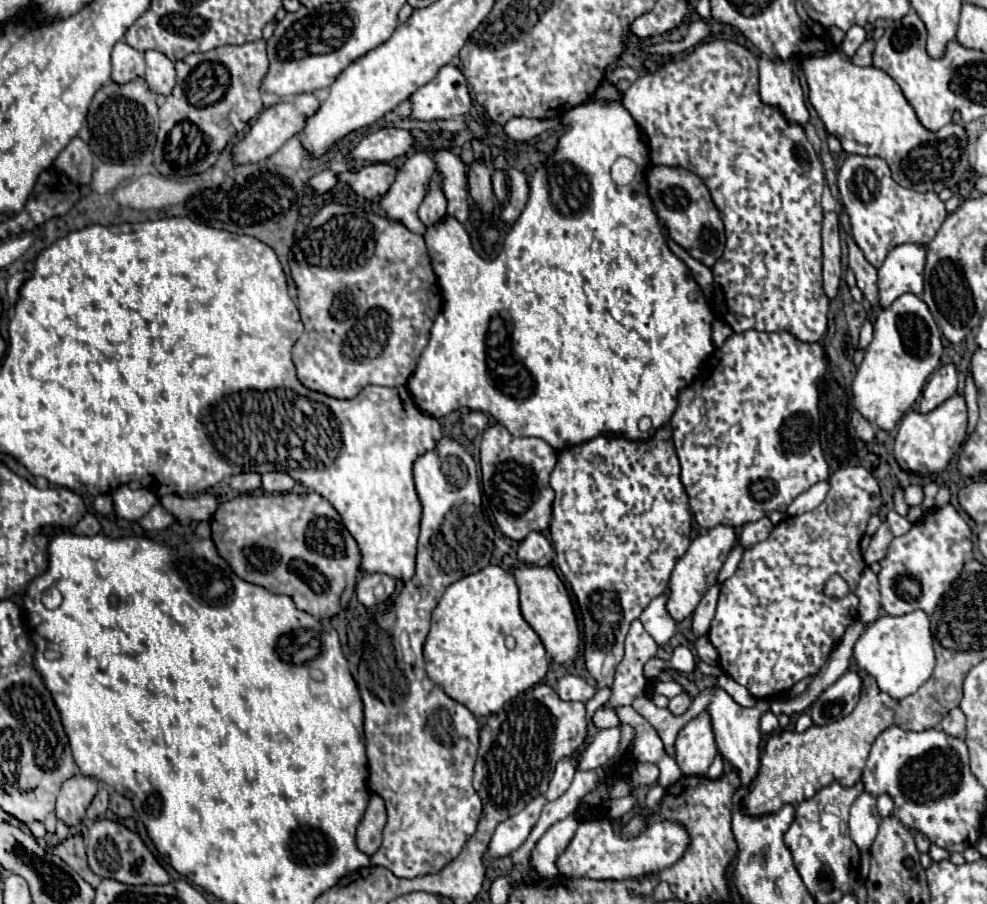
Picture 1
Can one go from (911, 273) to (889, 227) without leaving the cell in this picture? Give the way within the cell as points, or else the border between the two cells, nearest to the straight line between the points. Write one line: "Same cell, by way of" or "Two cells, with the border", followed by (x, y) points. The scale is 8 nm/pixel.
Two cells, with the border (877, 269), (882, 266), (890, 250), (896, 246), (907, 244), (908, 242), (926, 245)

